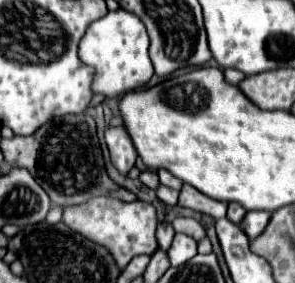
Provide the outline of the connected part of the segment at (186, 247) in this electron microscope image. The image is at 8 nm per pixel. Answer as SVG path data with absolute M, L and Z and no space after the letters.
M175 234L171 248L167 250L171 266L181 266L197 254L197 242L185 234Z

